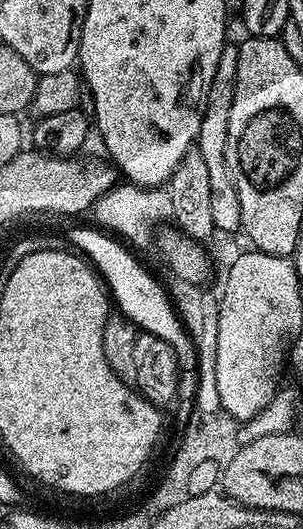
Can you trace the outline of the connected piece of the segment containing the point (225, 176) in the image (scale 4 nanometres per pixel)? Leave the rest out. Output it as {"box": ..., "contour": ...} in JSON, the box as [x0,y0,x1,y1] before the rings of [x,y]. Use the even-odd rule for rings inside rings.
{"box":[195,44,243,234],"contour":[[[226,44],[219,56],[219,68],[215,68],[215,76],[211,80],[211,88],[207,92],[203,120],[199,124],[195,149],[203,156],[207,164],[208,182],[211,184],[211,207],[214,228],[222,234],[238,233],[243,220],[243,208],[239,204],[239,196],[235,192],[235,184],[231,180],[231,172],[227,168],[227,124],[231,120],[231,104],[235,96],[237,83],[237,46]]]}

